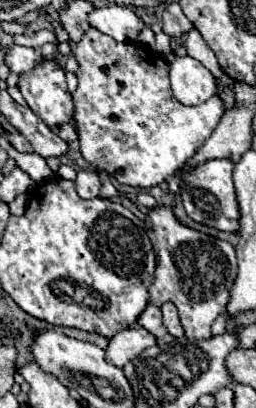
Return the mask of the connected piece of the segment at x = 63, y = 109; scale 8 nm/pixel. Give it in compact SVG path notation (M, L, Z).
M47 59L35 69L23 73L17 83L27 105L37 113L51 129L57 131L61 123L69 123L73 117L71 93L67 91L65 73L55 61Z

